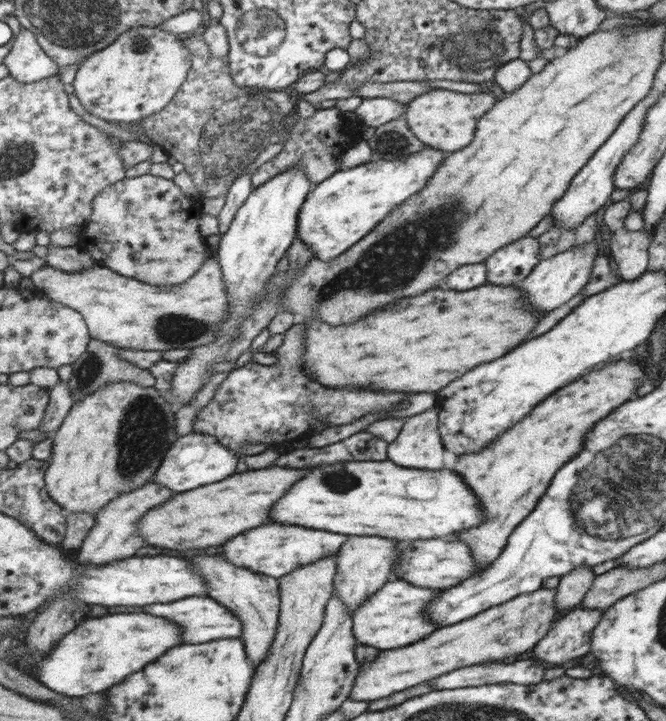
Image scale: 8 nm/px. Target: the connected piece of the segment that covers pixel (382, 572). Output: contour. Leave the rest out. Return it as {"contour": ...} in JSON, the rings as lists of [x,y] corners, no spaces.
{"contour":[[[353,536],[342,544],[335,555],[337,571],[333,578],[333,591],[350,616],[353,617],[355,609],[391,579],[391,568],[395,562],[394,550],[402,545],[399,540],[380,536]]]}

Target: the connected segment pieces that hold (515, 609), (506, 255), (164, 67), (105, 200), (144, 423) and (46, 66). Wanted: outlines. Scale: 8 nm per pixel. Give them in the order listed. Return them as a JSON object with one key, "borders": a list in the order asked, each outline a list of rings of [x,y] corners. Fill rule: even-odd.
{"borders":[[[[539,587],[537,591],[516,596],[498,607],[487,608],[471,620],[466,619],[451,626],[439,628],[435,636],[427,636],[427,640],[419,640],[419,644],[411,644],[405,648],[391,651],[379,651],[378,655],[362,666],[351,686],[350,698],[356,701],[371,702],[389,696],[394,692],[406,691],[409,686],[415,687],[419,682],[437,678],[451,670],[501,660],[509,656],[523,654],[533,648],[537,640],[542,640],[554,622],[559,618],[555,612],[554,588]]],[[[523,236],[521,240],[516,240],[513,244],[508,244],[491,255],[491,260],[487,260],[487,278],[491,284],[503,284],[503,286],[519,286],[522,280],[529,275],[531,269],[540,262],[540,250],[538,240],[533,237]]],[[[148,26],[119,35],[109,48],[95,52],[79,64],[73,83],[82,106],[87,112],[117,124],[146,120],[161,112],[189,74],[193,58],[183,38],[182,34]]],[[[147,173],[137,178],[120,180],[104,188],[95,198],[93,211],[89,223],[80,233],[77,246],[91,253],[98,265],[111,268],[121,276],[155,286],[185,283],[198,273],[199,266],[205,258],[203,254],[205,244],[200,232],[197,232],[195,204],[181,194],[181,190],[171,182],[171,179]]],[[[116,382],[76,402],[54,433],[46,489],[66,513],[97,514],[111,500],[147,484],[175,442],[175,410],[155,387]]],[[[22,27],[4,63],[9,67],[10,75],[23,84],[50,78],[59,74],[61,69],[39,44],[37,35],[25,27]]]]}

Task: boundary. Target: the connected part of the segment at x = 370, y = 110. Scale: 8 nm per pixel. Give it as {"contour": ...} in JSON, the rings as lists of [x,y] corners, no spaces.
{"contour":[[[365,98],[354,110],[354,114],[359,124],[375,128],[396,119],[405,111],[404,103],[390,98]]]}

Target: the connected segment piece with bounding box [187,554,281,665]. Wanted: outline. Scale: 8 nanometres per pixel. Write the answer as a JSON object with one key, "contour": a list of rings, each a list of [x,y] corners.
{"contour":[[[217,554],[193,556],[187,564],[191,564],[195,572],[201,574],[207,588],[207,596],[211,596],[213,600],[219,600],[219,604],[227,604],[227,608],[231,608],[233,616],[239,620],[242,628],[239,639],[246,645],[247,658],[255,665],[262,663],[267,652],[270,651],[275,635],[278,634],[279,607],[281,606],[281,597],[278,595],[279,580],[240,565],[233,566]]]}

